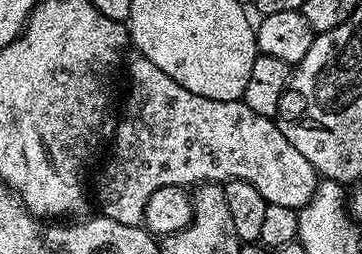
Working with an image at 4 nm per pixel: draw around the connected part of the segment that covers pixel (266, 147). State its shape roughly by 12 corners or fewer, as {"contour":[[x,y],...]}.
{"contour":[[141,57],[96,179],[103,218],[143,224],[163,187],[241,179],[314,197],[314,165],[241,100]]}

